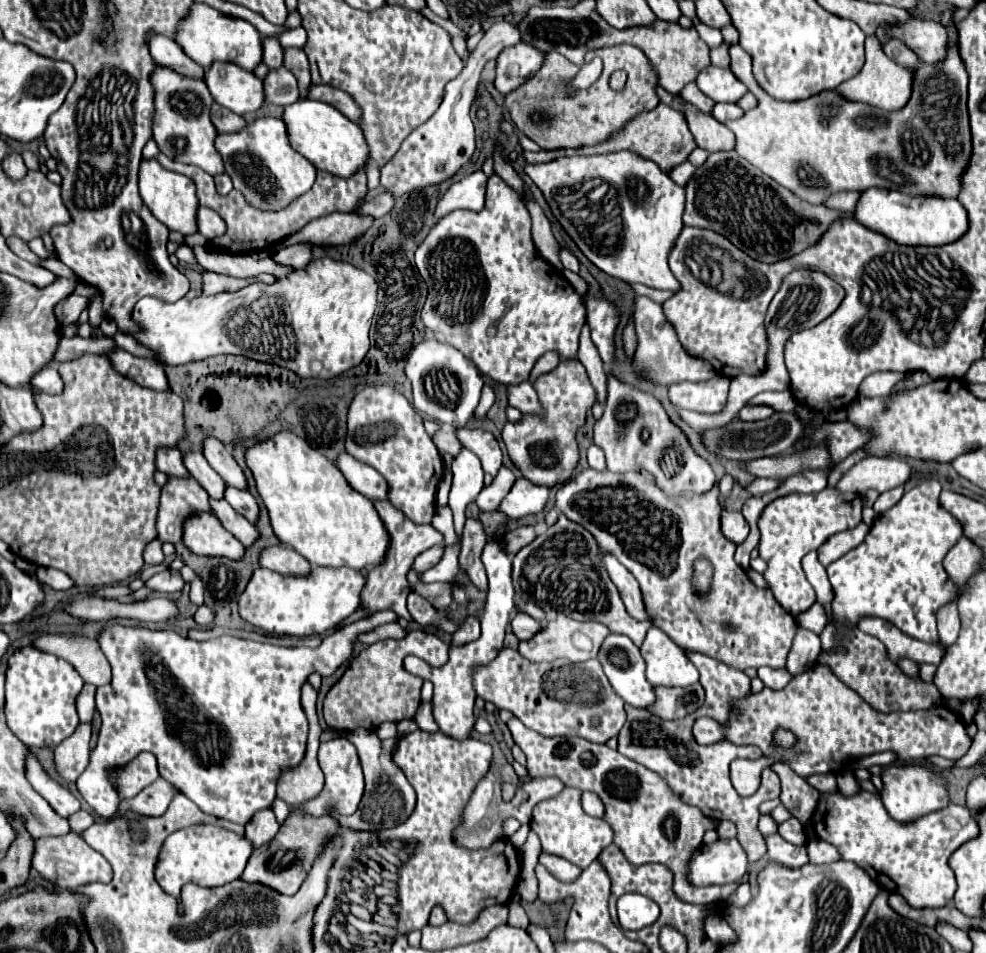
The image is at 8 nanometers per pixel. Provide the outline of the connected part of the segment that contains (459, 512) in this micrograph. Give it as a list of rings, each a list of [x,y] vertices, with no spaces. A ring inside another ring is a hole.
[[[461,450],[453,458],[453,488],[449,494],[449,508],[455,516],[455,532],[461,536],[465,524],[465,508],[477,498],[483,488],[483,468],[471,450]]]

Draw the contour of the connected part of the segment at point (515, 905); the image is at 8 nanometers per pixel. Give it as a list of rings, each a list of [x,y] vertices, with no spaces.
[[[509,902],[511,906],[511,918],[509,918],[509,924],[511,926],[517,926],[517,928],[527,928],[529,926],[529,918],[525,914],[525,910],[521,908],[519,902]]]

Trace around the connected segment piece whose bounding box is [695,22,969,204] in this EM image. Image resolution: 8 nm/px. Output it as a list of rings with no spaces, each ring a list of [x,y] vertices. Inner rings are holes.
[[[699,22],[695,28],[709,48],[719,48],[723,40],[729,44],[732,72],[749,92],[757,96],[759,102],[753,110],[747,110],[743,118],[725,122],[725,126],[735,134],[735,150],[799,198],[811,204],[823,204],[823,200],[833,192],[863,192],[873,186],[885,186],[891,190],[901,188],[905,194],[937,194],[945,198],[957,196],[959,174],[963,174],[963,166],[967,166],[969,158],[969,120],[965,100],[967,72],[957,54],[957,38],[949,40],[945,60],[937,64],[921,62],[905,46],[883,44],[883,52],[891,60],[901,66],[915,68],[909,102],[901,110],[887,112],[861,102],[851,102],[833,90],[821,90],[819,94],[797,102],[775,100],[755,82],[751,58],[747,58],[741,46],[737,46],[735,26],[729,24],[720,31]],[[905,50],[909,52],[909,58],[905,56]],[[909,128],[915,128],[915,134],[907,156],[903,134]]]

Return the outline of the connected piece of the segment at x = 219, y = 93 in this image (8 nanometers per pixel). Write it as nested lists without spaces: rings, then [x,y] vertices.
[[[213,62],[205,68],[205,84],[213,100],[235,114],[255,112],[263,104],[263,82],[233,62]]]

